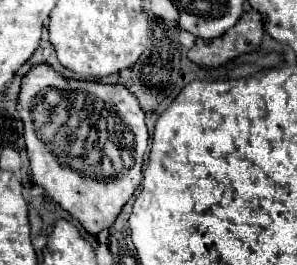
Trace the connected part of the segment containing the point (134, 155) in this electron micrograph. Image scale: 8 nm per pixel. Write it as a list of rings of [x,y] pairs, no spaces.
[[[39,63],[33,65],[21,79],[17,113],[23,121],[23,139],[29,155],[33,183],[43,187],[45,193],[57,201],[73,219],[77,219],[91,235],[111,227],[121,207],[139,187],[143,157],[149,145],[145,115],[137,97],[125,85],[73,81],[57,73],[51,65]]]

